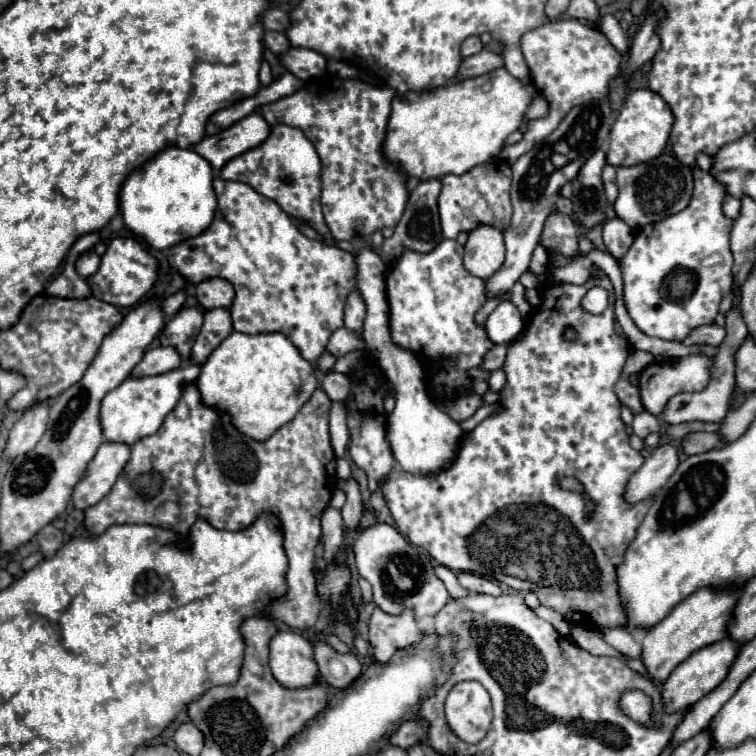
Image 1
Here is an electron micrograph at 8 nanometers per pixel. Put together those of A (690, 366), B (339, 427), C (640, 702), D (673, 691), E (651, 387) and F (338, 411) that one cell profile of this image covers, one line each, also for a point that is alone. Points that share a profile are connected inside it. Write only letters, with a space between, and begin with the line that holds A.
A E
B F
C
D

